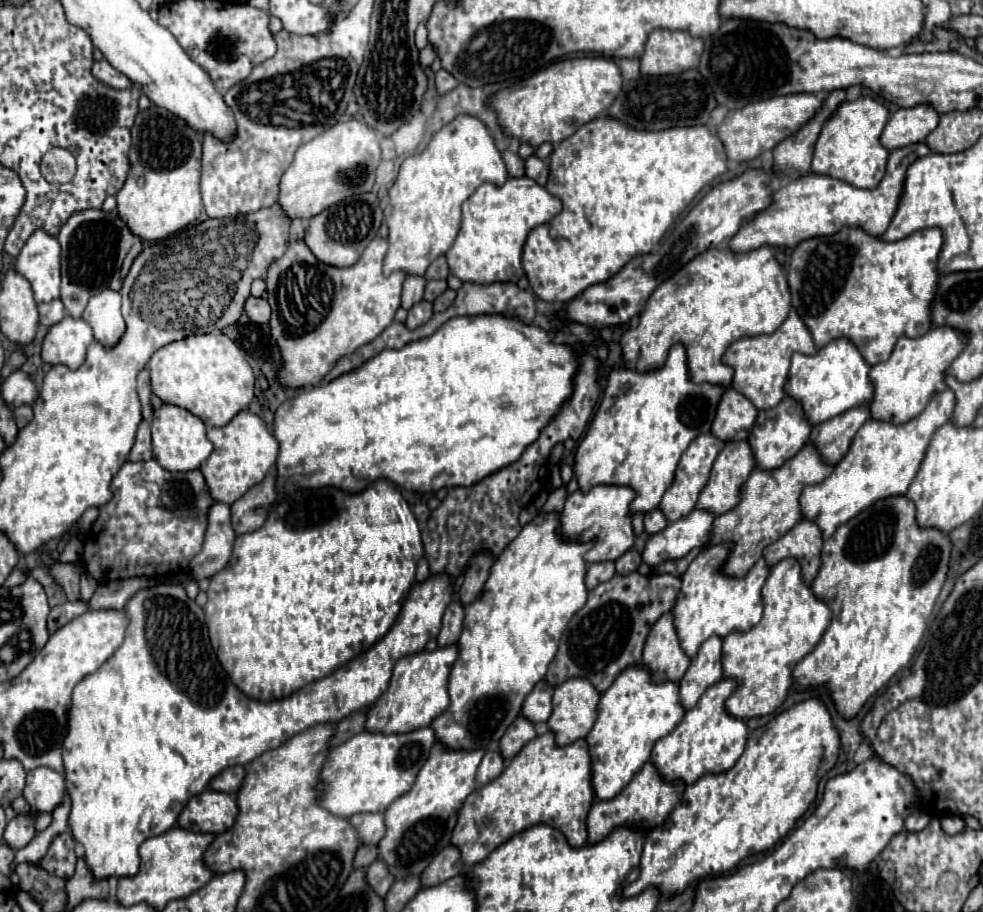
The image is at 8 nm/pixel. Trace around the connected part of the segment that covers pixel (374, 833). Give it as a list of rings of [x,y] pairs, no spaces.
[[[357,813],[349,819],[359,831],[363,843],[377,845],[385,835],[385,815],[383,813]]]

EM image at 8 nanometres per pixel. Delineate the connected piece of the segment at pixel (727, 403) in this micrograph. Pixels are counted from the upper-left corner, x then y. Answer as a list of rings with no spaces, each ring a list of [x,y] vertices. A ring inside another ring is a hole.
[[[727,389],[717,407],[711,433],[725,443],[747,439],[755,425],[757,413],[757,407],[745,395],[735,389]]]

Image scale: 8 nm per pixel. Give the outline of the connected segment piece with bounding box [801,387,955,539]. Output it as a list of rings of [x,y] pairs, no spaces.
[[[947,387],[945,391],[935,393],[927,407],[907,423],[893,425],[887,421],[869,419],[857,431],[847,455],[837,463],[835,471],[823,483],[803,489],[801,509],[805,519],[817,521],[823,531],[823,539],[829,539],[839,525],[847,523],[875,501],[889,495],[907,493],[913,477],[917,475],[917,469],[921,469],[921,461],[933,433],[953,419],[953,409],[955,393]]]

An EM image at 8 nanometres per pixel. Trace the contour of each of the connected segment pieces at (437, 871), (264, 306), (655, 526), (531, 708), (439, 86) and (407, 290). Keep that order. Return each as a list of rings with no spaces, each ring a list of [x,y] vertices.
[[[447,845],[437,857],[429,863],[429,867],[421,873],[421,883],[423,887],[429,885],[439,885],[441,881],[447,881],[463,871],[461,863],[461,851],[455,845]]]
[[[249,297],[249,299],[247,299],[245,313],[247,313],[247,315],[251,317],[251,321],[255,321],[255,323],[269,323],[269,317],[271,317],[269,303],[267,303],[265,299],[255,299],[255,297]]]
[[[653,509],[653,511],[649,511],[649,513],[645,515],[645,531],[647,531],[649,535],[655,535],[655,533],[663,531],[665,527],[667,527],[667,519],[665,519],[665,515],[661,513],[661,509]]]
[[[545,679],[539,681],[523,703],[523,715],[533,723],[547,721],[551,717],[551,697],[553,687]]]
[[[439,69],[435,73],[435,89],[437,89],[437,95],[445,95],[449,91],[453,91],[457,87],[457,81],[443,69]]]
[[[409,275],[403,283],[403,297],[401,297],[401,307],[405,309],[411,309],[415,303],[419,303],[423,299],[423,293],[425,293],[425,283],[427,279],[425,277],[419,277],[419,275]]]

